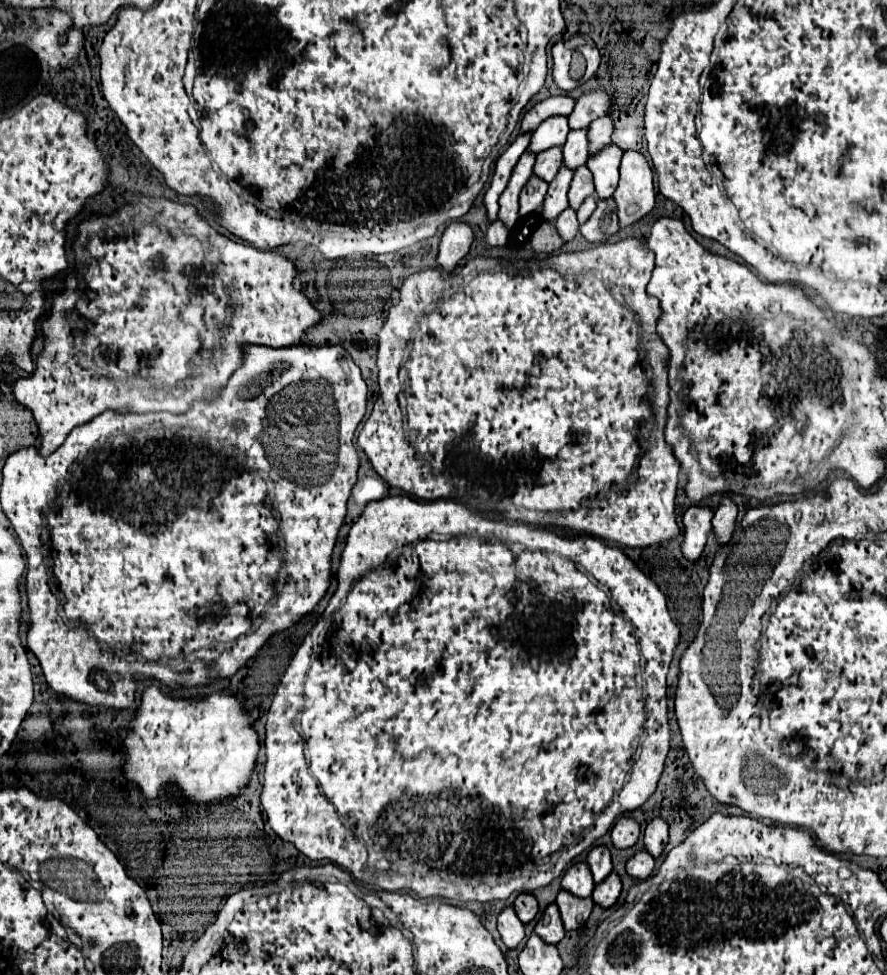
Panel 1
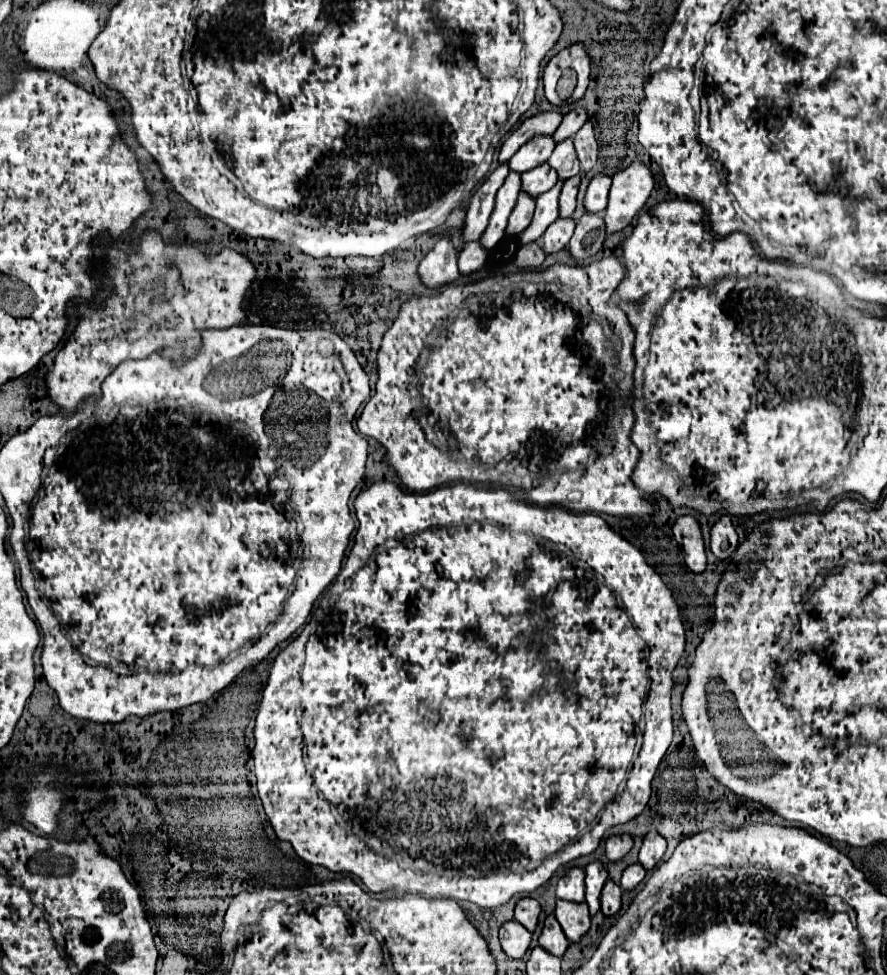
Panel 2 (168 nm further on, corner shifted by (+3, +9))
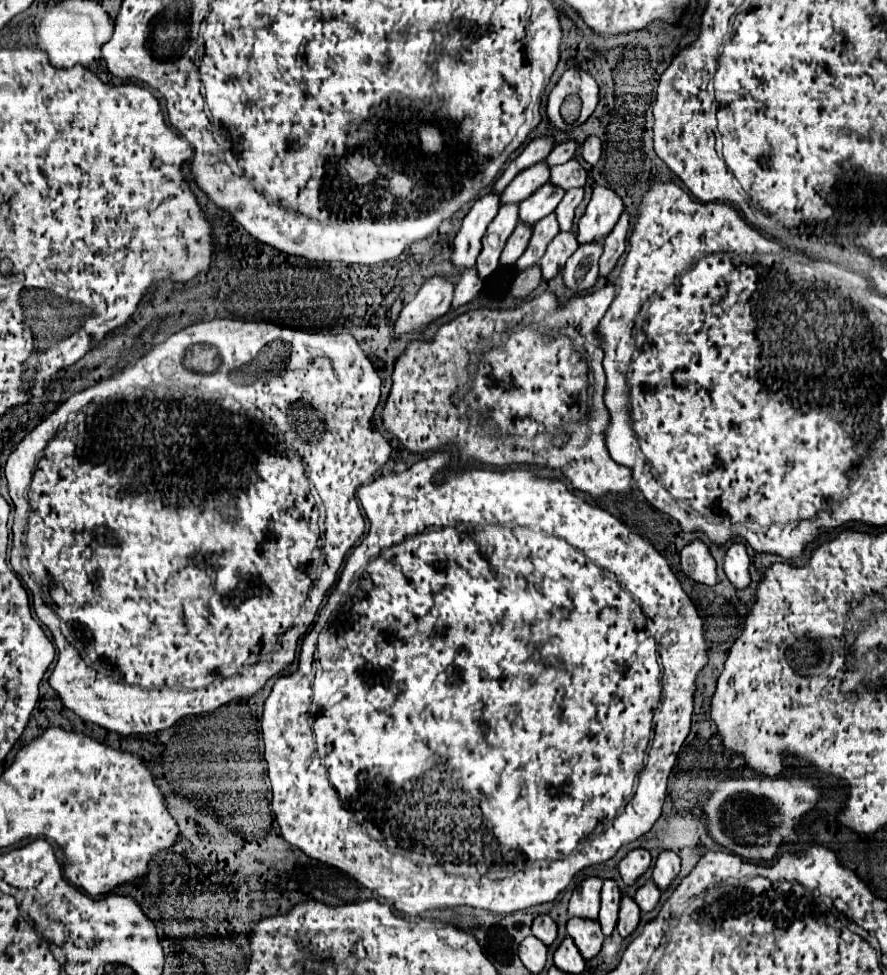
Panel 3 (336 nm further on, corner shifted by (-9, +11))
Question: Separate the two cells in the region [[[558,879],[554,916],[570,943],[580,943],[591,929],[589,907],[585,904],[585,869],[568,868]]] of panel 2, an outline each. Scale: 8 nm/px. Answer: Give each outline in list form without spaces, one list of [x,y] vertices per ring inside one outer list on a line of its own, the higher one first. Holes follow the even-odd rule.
[[[570,866],[566,872],[558,879],[556,899],[578,904],[585,903],[585,869]]]
[[[557,900],[554,916],[570,943],[580,943],[591,929],[589,907],[585,903]]]

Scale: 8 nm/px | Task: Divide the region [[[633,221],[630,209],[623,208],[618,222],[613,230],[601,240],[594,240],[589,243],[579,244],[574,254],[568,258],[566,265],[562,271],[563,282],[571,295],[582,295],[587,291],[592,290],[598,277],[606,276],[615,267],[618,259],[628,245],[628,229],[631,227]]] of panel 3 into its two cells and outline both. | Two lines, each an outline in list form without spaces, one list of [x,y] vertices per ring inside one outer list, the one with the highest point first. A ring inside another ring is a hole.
[[[623,208],[618,222],[613,230],[607,234],[603,239],[604,251],[600,257],[599,263],[599,277],[606,276],[615,267],[618,259],[628,245],[628,229],[631,227],[633,221],[630,209]]]
[[[603,239],[579,244],[568,258],[562,271],[563,282],[571,295],[582,295],[592,290],[599,277],[600,257],[604,251]]]

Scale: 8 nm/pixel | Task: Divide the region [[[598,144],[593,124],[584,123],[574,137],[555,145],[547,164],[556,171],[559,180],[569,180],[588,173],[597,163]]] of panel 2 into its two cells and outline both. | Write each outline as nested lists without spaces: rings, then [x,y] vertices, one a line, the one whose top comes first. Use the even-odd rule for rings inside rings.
[[[584,123],[584,126],[578,130],[578,133],[571,140],[573,140],[574,149],[576,149],[582,174],[588,173],[598,159],[598,144],[596,143],[593,124]]]
[[[571,138],[555,145],[547,164],[556,171],[559,180],[569,180],[574,176],[582,174],[580,162]]]

